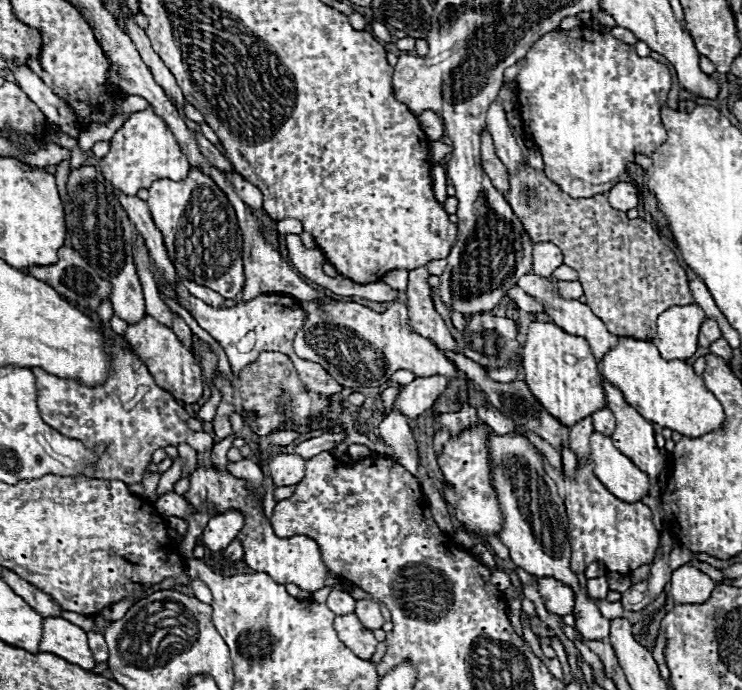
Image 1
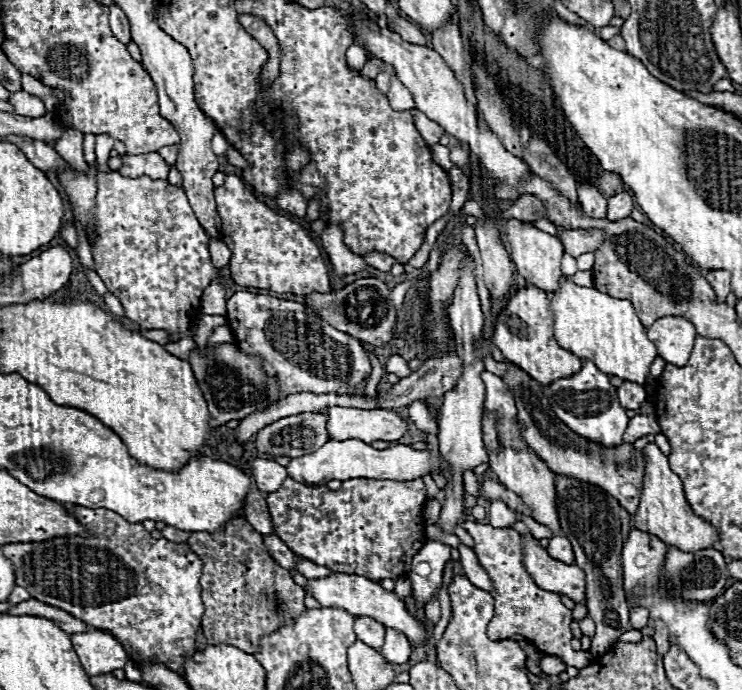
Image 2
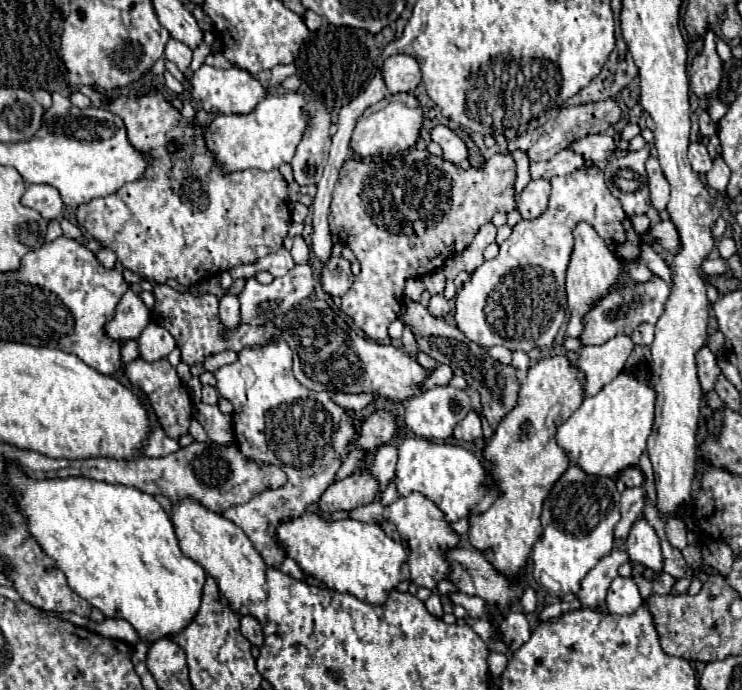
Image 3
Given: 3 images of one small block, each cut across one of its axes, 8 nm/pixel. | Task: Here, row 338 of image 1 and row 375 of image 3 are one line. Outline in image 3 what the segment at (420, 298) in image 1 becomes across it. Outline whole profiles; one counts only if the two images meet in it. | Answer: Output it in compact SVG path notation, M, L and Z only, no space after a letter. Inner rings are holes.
M440 364L434 372L430 372L430 376L428 376L428 380L424 382L424 390L428 390L428 388L434 388L436 384L438 386L446 386L450 380L452 380L452 370L450 370L450 366L444 366L444 364Z

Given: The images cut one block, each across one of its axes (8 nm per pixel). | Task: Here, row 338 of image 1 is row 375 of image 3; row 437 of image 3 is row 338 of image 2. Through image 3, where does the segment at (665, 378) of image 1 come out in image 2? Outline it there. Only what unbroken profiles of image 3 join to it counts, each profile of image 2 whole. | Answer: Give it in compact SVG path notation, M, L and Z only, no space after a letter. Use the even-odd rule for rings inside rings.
M562 278L560 292L550 294L554 312L554 336L558 344L582 360L594 360L600 372L608 376L618 376L622 380L634 380L636 384L646 384L650 374L650 364L656 360L658 350L646 336L646 328L640 324L632 304L628 300L618 300L596 288L582 288Z

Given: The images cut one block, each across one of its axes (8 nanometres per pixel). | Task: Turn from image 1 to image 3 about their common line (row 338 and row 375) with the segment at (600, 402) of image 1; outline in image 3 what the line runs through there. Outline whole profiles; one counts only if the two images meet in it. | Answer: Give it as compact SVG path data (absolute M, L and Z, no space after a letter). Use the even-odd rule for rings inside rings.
M568 356L540 358L528 368L520 388L518 406L506 418L502 418L484 450L486 466L492 472L496 486L500 488L500 496L488 512L472 514L468 518L470 544L482 552L494 550L492 564L498 568L498 572L516 576L524 568L534 542L542 534L542 502L548 496L552 484L570 466L566 452L562 452L554 436L560 424L566 422L570 414L582 404L584 382L584 374L568 360Z

